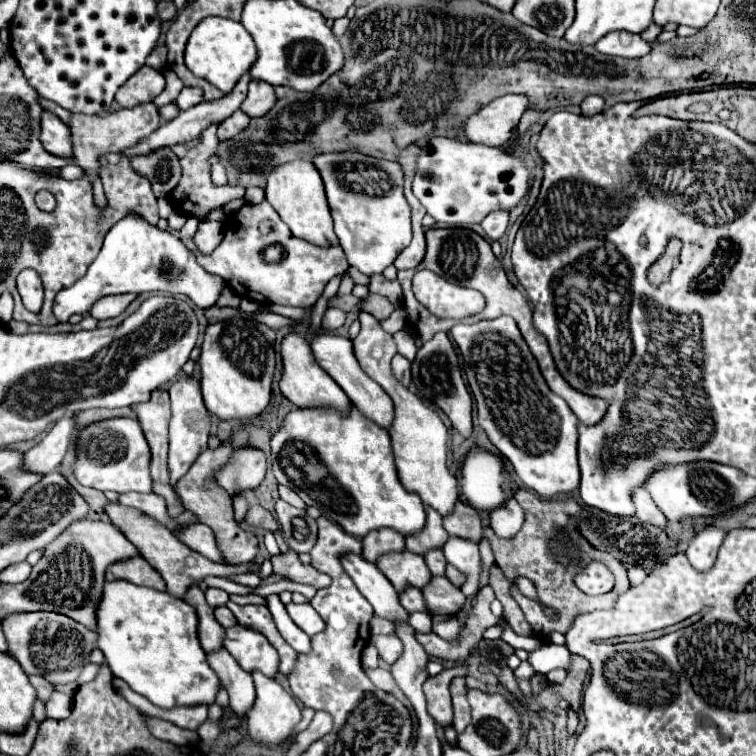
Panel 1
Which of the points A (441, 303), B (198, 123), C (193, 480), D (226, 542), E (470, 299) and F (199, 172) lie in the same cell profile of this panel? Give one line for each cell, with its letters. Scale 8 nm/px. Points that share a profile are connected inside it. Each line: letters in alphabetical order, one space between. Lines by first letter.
A E
B
C D
F

